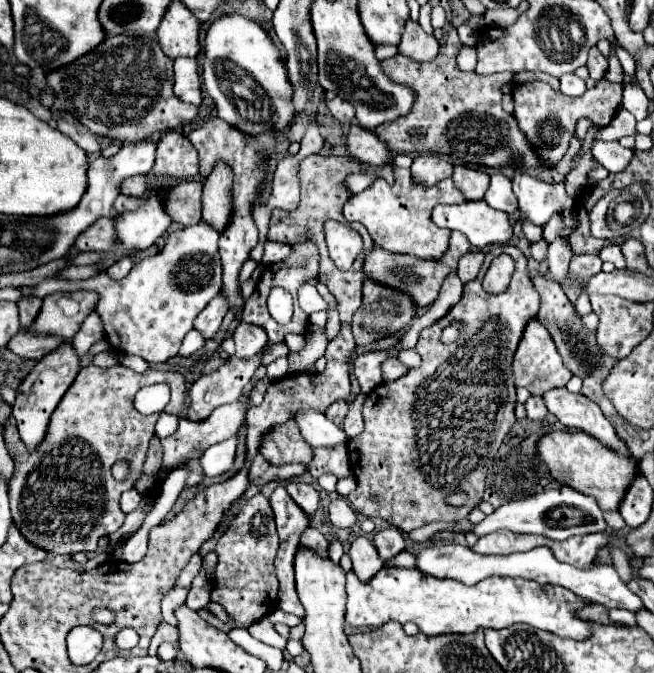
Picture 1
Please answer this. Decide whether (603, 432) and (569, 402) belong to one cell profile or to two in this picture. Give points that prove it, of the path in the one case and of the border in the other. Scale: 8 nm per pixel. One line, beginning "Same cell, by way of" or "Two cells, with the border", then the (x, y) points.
Same cell, by way of (585, 421)

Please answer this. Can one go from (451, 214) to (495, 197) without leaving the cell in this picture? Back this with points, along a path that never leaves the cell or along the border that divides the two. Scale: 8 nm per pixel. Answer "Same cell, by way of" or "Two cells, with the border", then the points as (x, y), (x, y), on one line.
Two cells, with the border (483, 200), (486, 201), (486, 203), (488, 203), (488, 205), (490, 205), (492, 209), (497, 209), (498, 211), (504, 212), (505, 214), (509, 215)

